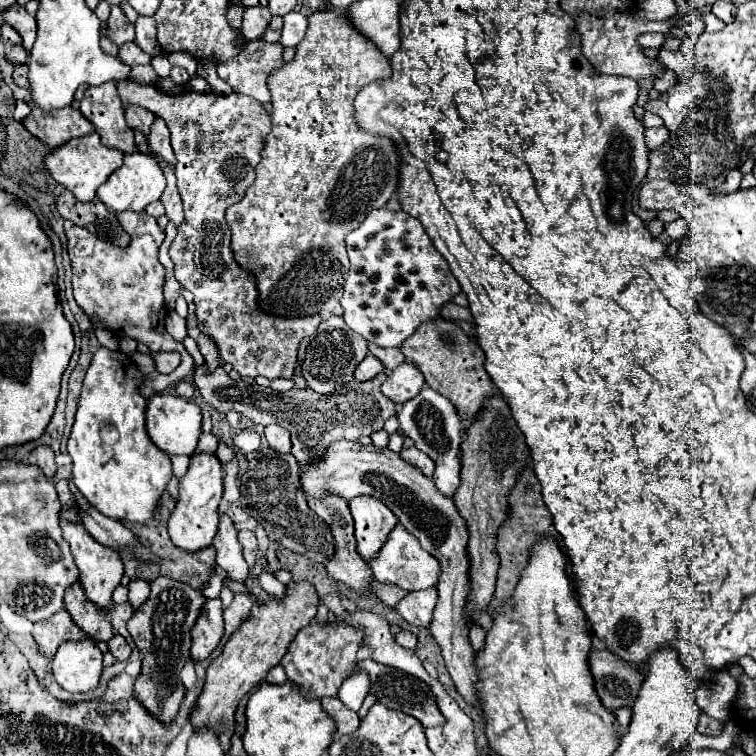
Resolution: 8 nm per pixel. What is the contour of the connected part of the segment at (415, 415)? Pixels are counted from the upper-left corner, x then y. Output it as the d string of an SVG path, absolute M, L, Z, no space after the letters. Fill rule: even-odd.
M425 386L415 398L407 400L401 408L401 412L397 414L399 420L399 428L405 436L409 436L415 446L429 454L431 460L435 462L435 474L433 474L433 482L439 488L439 492L443 492L445 496L453 496L457 486L461 484L459 472L461 472L461 418L457 414L457 408L453 406L451 400L447 400L445 396L441 396L439 392L435 392L433 388Z

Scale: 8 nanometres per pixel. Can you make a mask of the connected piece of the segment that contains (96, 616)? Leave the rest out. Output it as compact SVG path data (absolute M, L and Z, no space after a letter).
M75 584L65 592L65 610L71 614L73 622L95 642L113 638L111 622L107 620L105 612L97 612L89 600L85 600L85 594L81 592L81 584Z

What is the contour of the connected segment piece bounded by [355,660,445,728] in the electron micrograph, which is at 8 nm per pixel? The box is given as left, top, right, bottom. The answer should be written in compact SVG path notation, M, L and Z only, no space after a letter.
M363 660L363 662L355 668L355 672L359 672L359 670L367 670L367 672L369 672L369 676L371 676L371 694L375 694L377 700L383 702L387 708L401 710L401 712L417 718L417 720L423 724L423 728L445 724L445 718L443 718L443 714L441 714L439 708L437 708L435 696L433 696L431 688L429 688L423 680L419 680L419 678L411 676L411 674L405 674L405 672L401 672L401 670L395 670L395 668L377 664L377 662L373 662L373 660Z

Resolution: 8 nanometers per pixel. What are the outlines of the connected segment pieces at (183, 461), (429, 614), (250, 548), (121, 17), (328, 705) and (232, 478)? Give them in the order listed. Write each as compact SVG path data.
M171 456L173 462L173 474L177 478L181 478L187 472L187 464L189 464L189 456Z
M437 590L407 592L397 604L397 610L409 624L429 628L429 620L433 618L435 604L437 604Z
M239 530L237 538L239 538L241 546L243 546L243 558L245 558L245 562L249 566L253 566L255 564L255 554L257 554L257 540L255 540L253 532L251 530Z
M113 6L113 8L111 8L111 16L109 16L107 22L109 22L109 36L111 36L111 40L113 40L117 46L135 40L133 24L127 20L125 12L121 10L121 6Z
M323 697L321 698L321 706L335 720L335 738L351 734L351 732L357 730L357 724L359 724L357 712L346 708L341 700L333 697Z
M237 456L225 466L225 502L237 502L239 500L239 486L237 486Z

